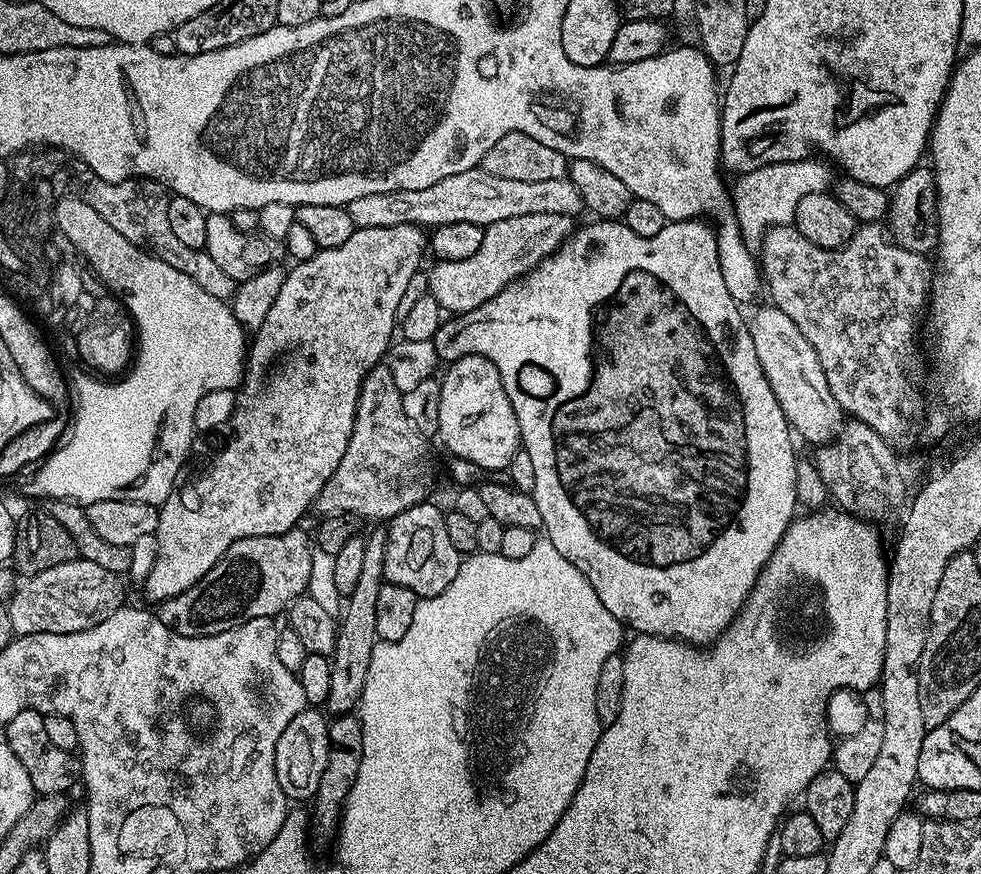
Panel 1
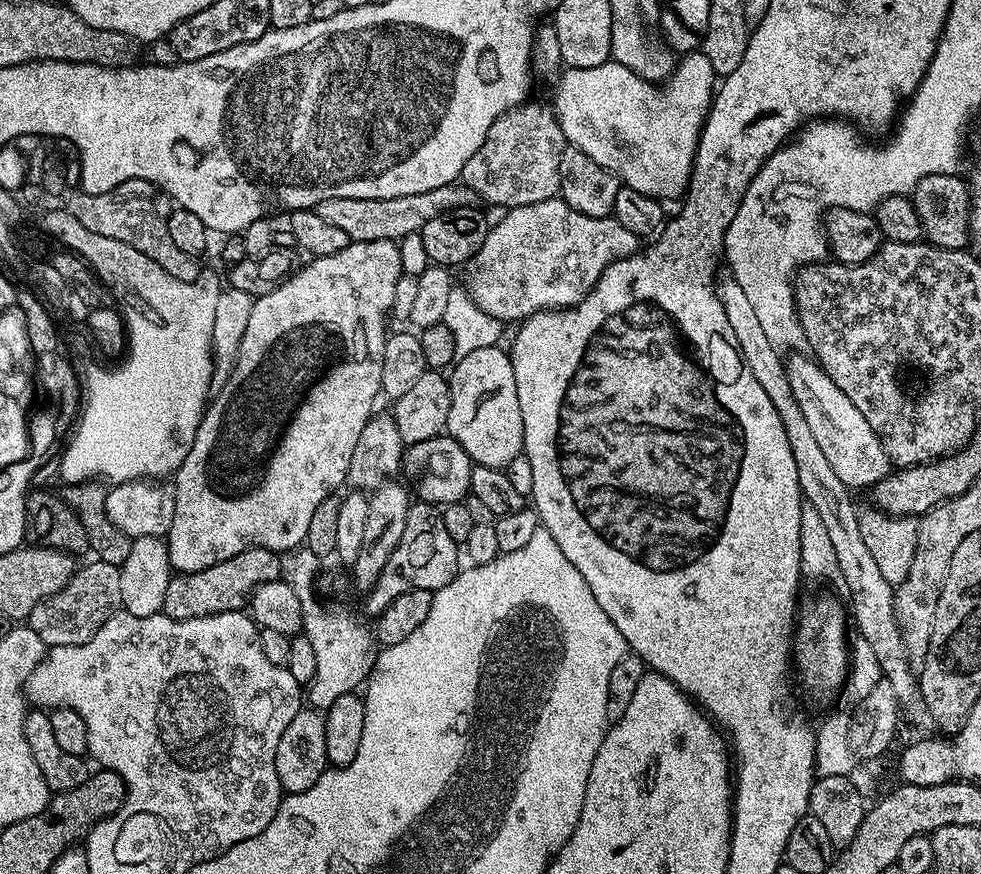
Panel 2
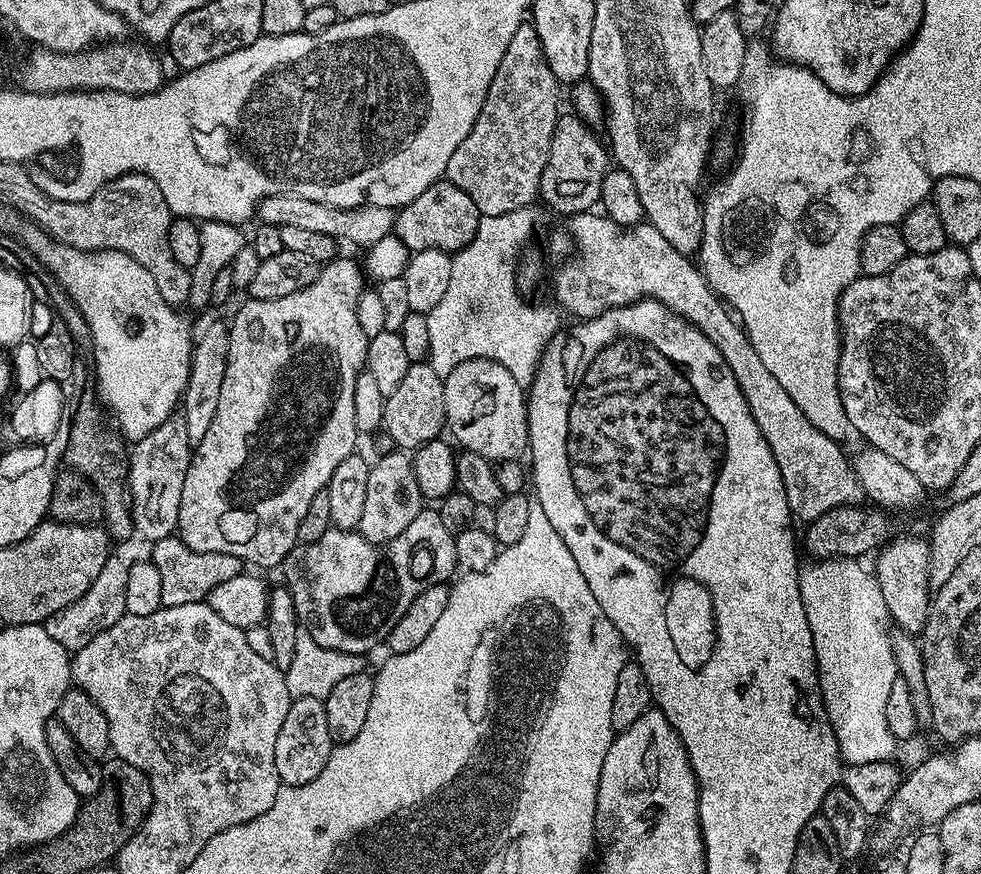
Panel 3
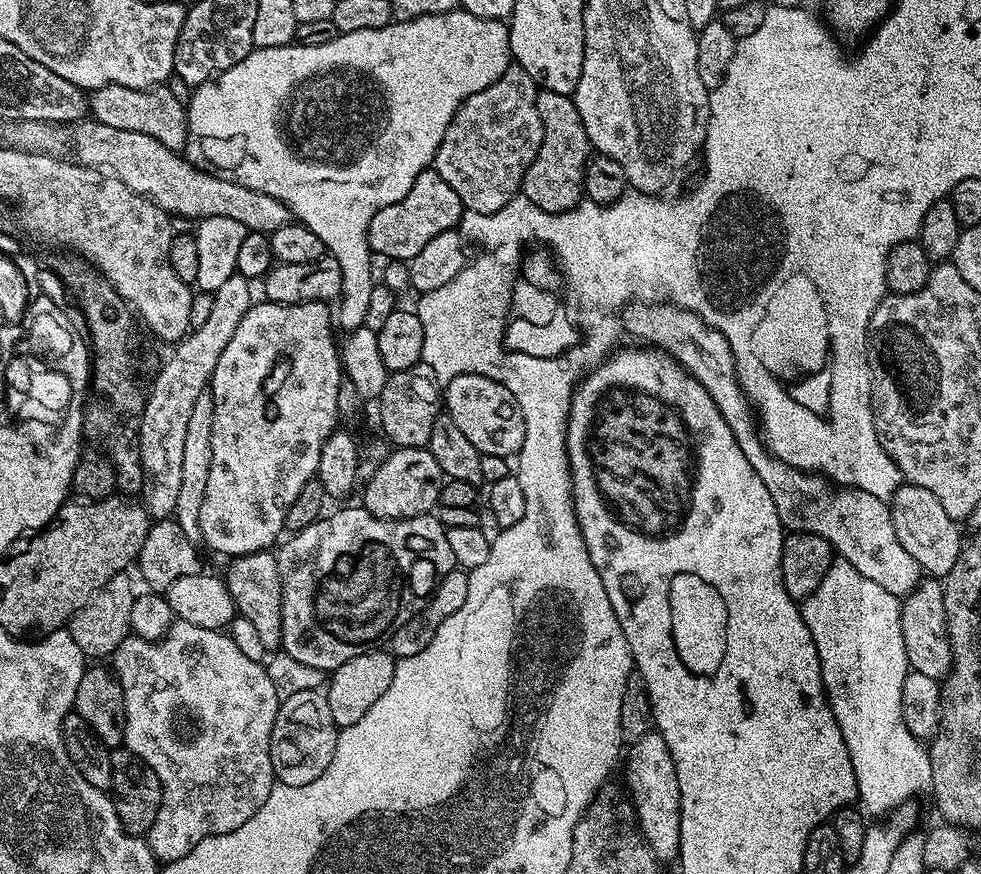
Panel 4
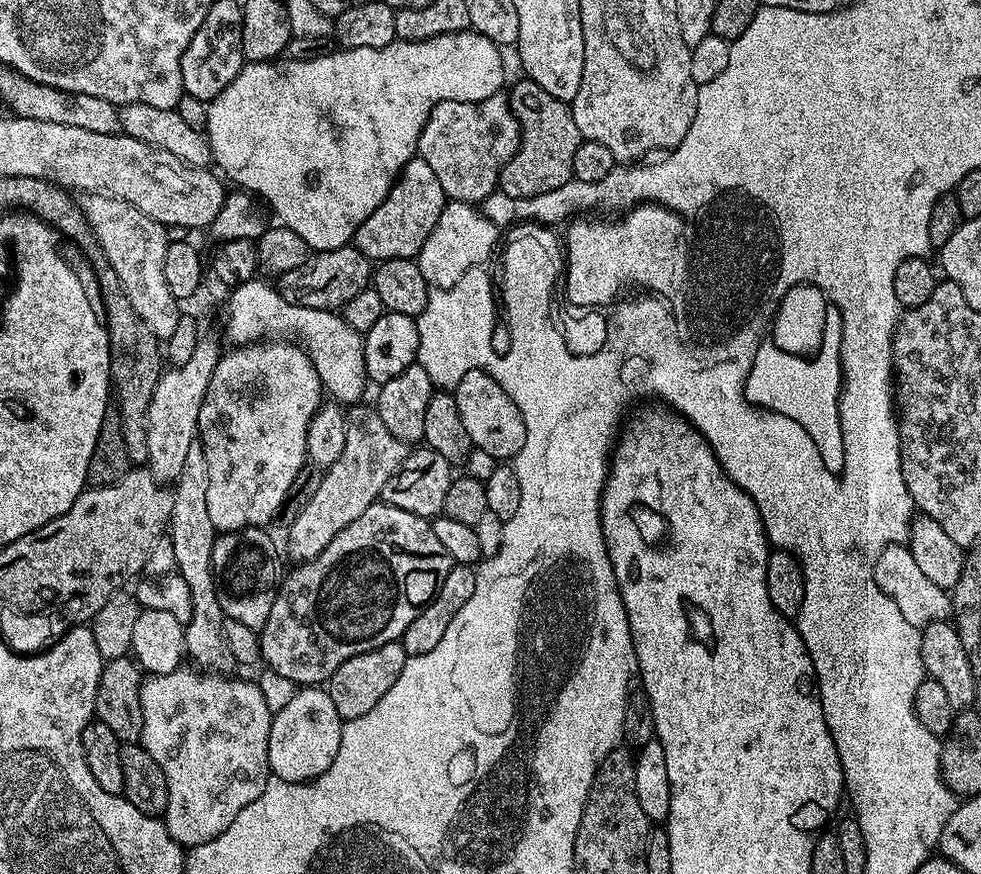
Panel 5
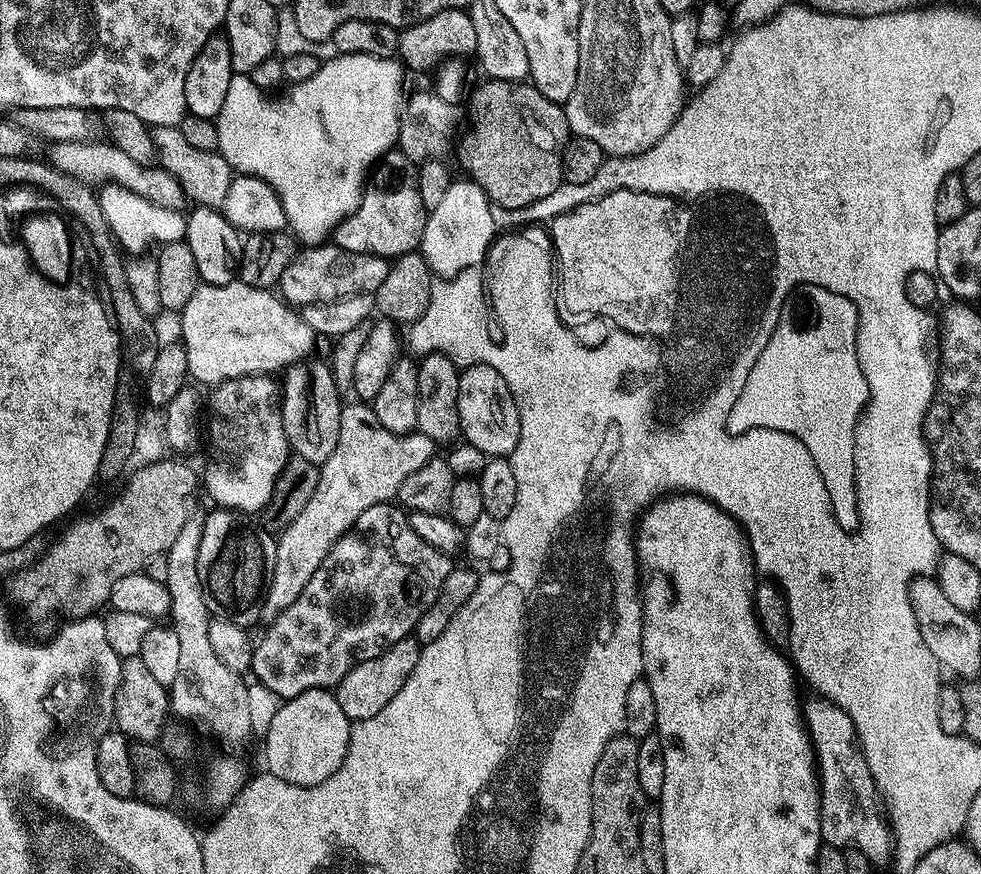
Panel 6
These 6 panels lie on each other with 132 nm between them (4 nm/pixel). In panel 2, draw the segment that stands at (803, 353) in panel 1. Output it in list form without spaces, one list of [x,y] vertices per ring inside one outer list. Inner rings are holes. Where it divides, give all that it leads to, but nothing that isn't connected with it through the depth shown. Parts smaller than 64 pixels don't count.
[[[800,354],[789,355],[792,357],[787,357],[786,360],[790,390],[794,390],[794,398],[802,410],[802,418],[806,418],[806,423],[809,424],[814,439],[818,441],[818,447],[822,449],[822,454],[826,454],[826,459],[834,469],[834,474],[838,474],[838,478],[842,478],[842,482],[849,490],[871,489],[872,485],[878,483],[890,471],[890,461],[882,442],[876,437],[874,430],[870,430],[870,422],[866,422],[866,418],[862,418],[858,406],[854,406],[854,402],[850,402],[850,398],[846,398],[846,394],[842,394],[842,390],[838,390],[838,386],[834,386],[832,379],[825,374],[815,359],[808,354],[796,355]]]

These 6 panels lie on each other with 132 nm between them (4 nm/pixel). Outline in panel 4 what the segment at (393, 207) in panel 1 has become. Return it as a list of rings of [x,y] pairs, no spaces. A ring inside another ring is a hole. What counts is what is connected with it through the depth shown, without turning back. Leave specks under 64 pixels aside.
[[[91,118],[77,123],[71,132],[72,148],[79,163],[117,176],[130,186],[130,190],[153,200],[162,211],[173,217],[184,216],[193,222],[203,222],[206,218],[225,216],[234,218],[234,222],[242,222],[242,226],[250,232],[265,234],[293,223],[292,211],[278,198],[270,198],[270,194],[250,190],[194,165],[180,152],[171,152],[162,146],[162,142],[146,134],[114,130],[114,126],[102,126]]]

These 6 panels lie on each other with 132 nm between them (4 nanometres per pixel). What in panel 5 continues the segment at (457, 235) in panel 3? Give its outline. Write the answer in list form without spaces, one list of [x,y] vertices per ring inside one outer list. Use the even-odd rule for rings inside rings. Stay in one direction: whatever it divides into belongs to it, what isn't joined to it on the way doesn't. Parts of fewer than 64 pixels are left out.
[[[419,158],[408,160],[378,210],[374,210],[374,214],[370,214],[370,218],[366,218],[362,226],[358,226],[354,246],[373,262],[413,259],[419,256],[426,238],[430,238],[430,230],[438,226],[438,218],[445,203],[442,182],[438,182],[434,170],[430,170],[430,165]]]

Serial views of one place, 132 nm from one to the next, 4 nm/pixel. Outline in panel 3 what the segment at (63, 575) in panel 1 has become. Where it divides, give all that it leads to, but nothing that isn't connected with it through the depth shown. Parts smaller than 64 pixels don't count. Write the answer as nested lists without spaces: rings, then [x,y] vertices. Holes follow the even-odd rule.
[[[116,554],[109,555],[106,566],[102,566],[102,571],[98,578],[94,578],[90,590],[86,590],[86,594],[82,594],[78,602],[70,602],[70,606],[58,610],[58,614],[44,621],[46,634],[50,634],[54,642],[59,642],[67,648],[69,653],[75,654],[79,648],[86,646],[98,634],[102,634],[102,630],[114,626],[114,622],[118,622],[118,618],[127,613],[126,582],[129,565],[128,560],[124,561]]]

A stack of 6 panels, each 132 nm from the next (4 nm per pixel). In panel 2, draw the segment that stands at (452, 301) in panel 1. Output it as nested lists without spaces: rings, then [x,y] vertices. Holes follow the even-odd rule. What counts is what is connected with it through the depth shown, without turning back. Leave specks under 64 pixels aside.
[[[557,198],[555,200],[547,200],[546,202],[534,202],[530,206],[518,206],[517,208],[507,209],[503,213],[504,216],[500,221],[493,223],[486,234],[486,242],[482,242],[482,250],[478,250],[478,254],[474,254],[474,258],[469,260],[464,272],[464,284],[469,298],[471,298],[478,308],[481,308],[486,314],[490,314],[495,320],[507,322],[507,320],[516,320],[515,322],[523,322],[528,317],[533,316],[536,312],[545,310],[555,310],[558,308],[572,308],[578,302],[582,302],[591,292],[596,289],[596,283],[600,281],[600,275],[607,270],[616,260],[621,260],[627,256],[632,256],[641,247],[641,237],[630,234],[630,230],[626,230],[626,226],[622,226],[622,222],[618,222],[612,216],[603,216],[602,218],[590,218],[586,214],[582,214],[578,210],[574,210],[563,200]]]

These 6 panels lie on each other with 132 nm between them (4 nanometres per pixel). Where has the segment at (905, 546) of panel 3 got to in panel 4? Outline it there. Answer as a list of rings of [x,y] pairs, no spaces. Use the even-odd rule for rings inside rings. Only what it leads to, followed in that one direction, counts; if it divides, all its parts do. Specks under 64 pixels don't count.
[[[936,578],[921,579],[919,586],[909,596],[903,597],[900,617],[902,618],[902,642],[906,646],[909,669],[943,681],[944,677],[952,671],[952,651],[946,626],[943,583]]]

